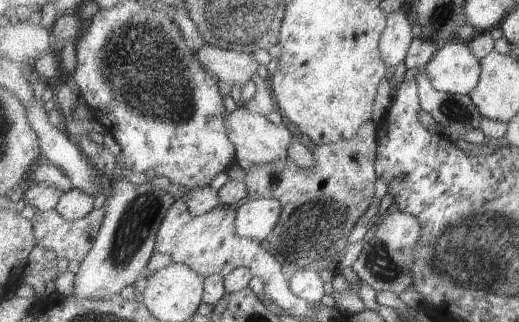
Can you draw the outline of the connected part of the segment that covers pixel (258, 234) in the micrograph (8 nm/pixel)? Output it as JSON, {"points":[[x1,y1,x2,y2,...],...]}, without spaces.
{"points":[[251,199,237,210,235,234,244,239,268,240,279,224,282,206,275,199]]}

